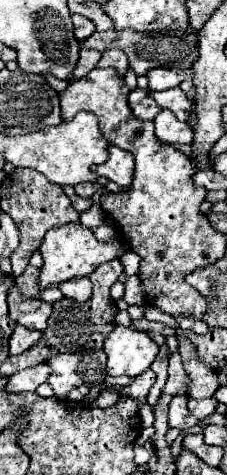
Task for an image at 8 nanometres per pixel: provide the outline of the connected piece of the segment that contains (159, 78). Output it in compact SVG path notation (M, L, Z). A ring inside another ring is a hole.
M152 69L148 71L148 81L150 81L150 89L152 91L164 91L164 89L172 89L178 87L182 81L192 77L192 69Z

